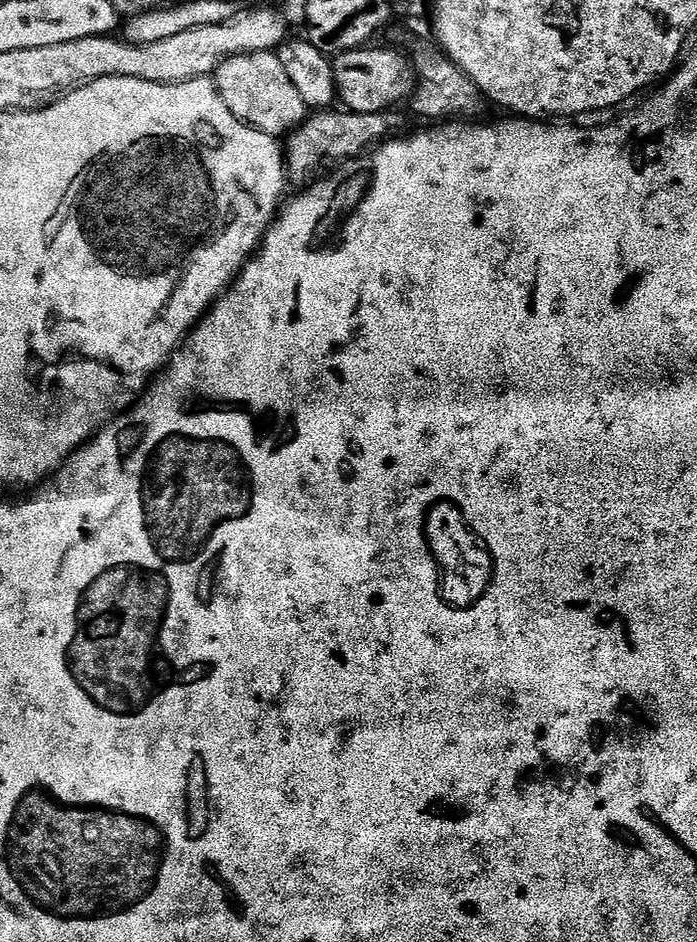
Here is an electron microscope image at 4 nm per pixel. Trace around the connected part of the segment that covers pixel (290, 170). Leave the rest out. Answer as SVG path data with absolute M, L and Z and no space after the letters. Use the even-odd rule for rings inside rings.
M347 110L336 111L313 111L298 127L287 133L286 172L289 177L312 175L315 177L317 175L315 172L319 168L326 167L327 164L340 166L345 162L363 157L369 150L375 149L381 142L403 129L400 127L403 126L404 120L396 110L375 112L374 114L362 114Z

